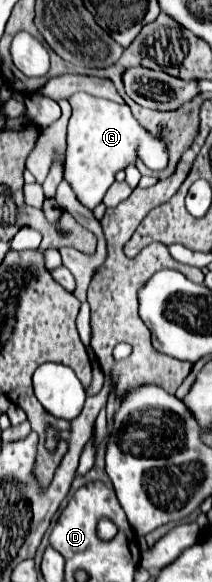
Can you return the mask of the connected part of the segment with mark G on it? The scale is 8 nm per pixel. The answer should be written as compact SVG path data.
M76 93L66 100L72 105L72 117L68 123L64 179L70 183L76 193L76 199L80 199L84 207L94 209L98 203L102 203L104 193L114 183L114 175L126 169L142 155L144 163L150 169L162 171L166 167L168 155L164 151L164 141L160 137L148 135L138 125L126 103L114 103L86 93Z

